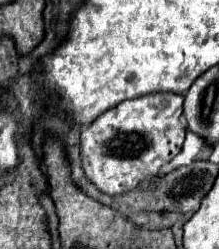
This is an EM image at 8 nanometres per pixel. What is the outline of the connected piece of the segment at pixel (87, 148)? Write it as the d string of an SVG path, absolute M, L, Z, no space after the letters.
M158 93L158 95L144 95L138 99L130 99L126 103L118 103L118 107L102 113L90 127L82 129L80 135L80 163L86 179L94 183L106 195L118 195L132 191L142 179L158 175L160 167L172 161L184 143L186 123L182 121L182 95L174 93Z

